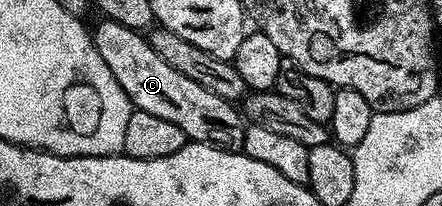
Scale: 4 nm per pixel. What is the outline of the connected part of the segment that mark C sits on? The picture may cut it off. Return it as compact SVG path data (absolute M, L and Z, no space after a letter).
M107 17L101 20L96 31L94 27L91 32L92 41L98 53L102 53L106 69L114 73L114 81L122 85L135 110L154 113L156 117L174 121L174 125L178 125L178 129L182 129L182 133L186 133L191 142L211 143L213 147L221 149L243 148L246 123L241 112L231 102L216 96L210 89L168 65L141 32Z

